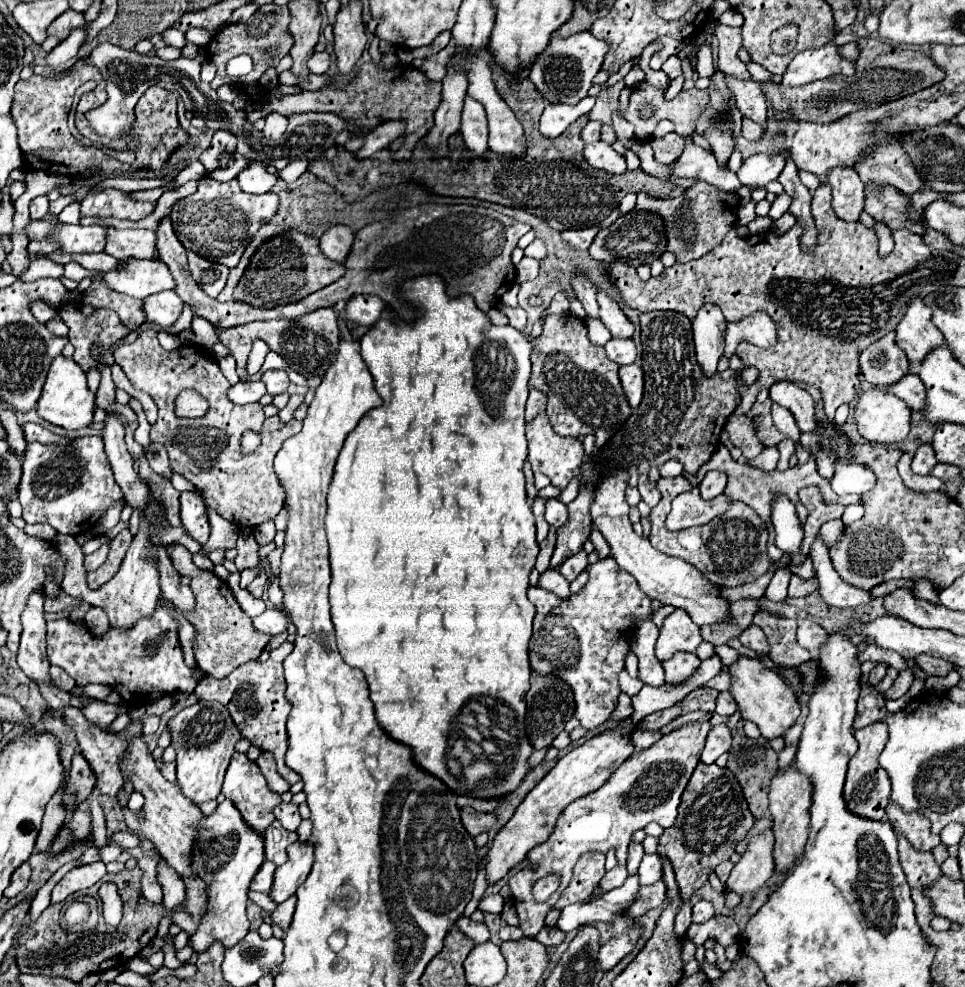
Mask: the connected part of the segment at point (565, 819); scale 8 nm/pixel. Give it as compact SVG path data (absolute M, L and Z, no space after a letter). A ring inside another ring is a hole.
M694 722L678 730L672 730L670 734L664 734L650 748L640 750L632 754L628 760L624 760L620 768L604 782L602 788L570 802L560 812L550 838L544 844L538 844L536 848L532 848L526 856L528 864L516 870L514 876L510 876L508 880L508 886L514 896L520 928L526 936L536 936L538 930L544 928L546 914L554 908L554 904L560 898L558 890L568 888L574 874L574 866L582 854L586 852L606 854L610 848L614 848L618 864L626 864L630 836L636 830L642 830L650 822L658 822L662 828L670 828L674 824L676 812L680 806L680 796L696 764L700 762L704 740L710 728L712 726L708 722ZM550 872L556 872L562 876L560 888L544 904L536 904L530 892L532 880L538 880L540 876L546 876Z

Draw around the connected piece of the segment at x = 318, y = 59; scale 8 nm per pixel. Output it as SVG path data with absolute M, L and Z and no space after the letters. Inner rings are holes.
M314 52L314 56L308 60L307 66L310 68L310 73L312 74L324 74L328 70L328 66L330 66L328 52Z

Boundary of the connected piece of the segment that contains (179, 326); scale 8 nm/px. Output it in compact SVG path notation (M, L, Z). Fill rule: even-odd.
M184 304L184 314L176 320L176 324L172 326L172 330L168 330L168 332L170 332L170 334L178 334L178 332L190 328L190 322L192 322L192 312L190 312L188 304Z

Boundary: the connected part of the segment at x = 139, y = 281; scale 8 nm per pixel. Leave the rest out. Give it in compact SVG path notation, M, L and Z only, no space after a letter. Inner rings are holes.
M124 258L120 266L108 270L102 278L112 290L132 298L144 298L162 290L172 290L174 278L160 260Z

